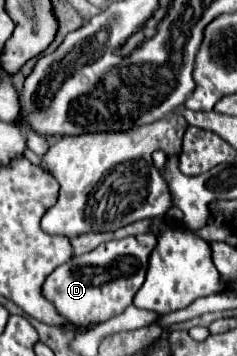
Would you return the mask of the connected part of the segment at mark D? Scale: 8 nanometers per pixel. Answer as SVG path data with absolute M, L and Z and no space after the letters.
M153 232L99 244L95 250L73 256L65 264L57 266L45 278L41 294L57 308L63 318L73 324L99 324L113 316L119 316L127 306L131 306L133 296L141 288L149 264L149 254L153 252L155 244L157 234Z

